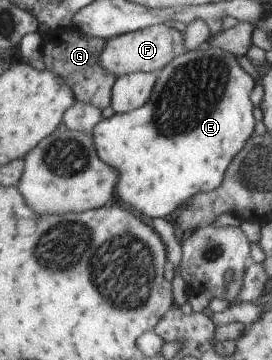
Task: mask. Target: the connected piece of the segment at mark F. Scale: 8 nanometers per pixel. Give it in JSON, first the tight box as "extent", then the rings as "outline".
{"extent":[101,24,187,77],"outline":[[[157,24],[113,38],[102,53],[101,63],[119,77],[135,72],[161,73],[175,58],[187,53],[184,33],[168,24]]]}

